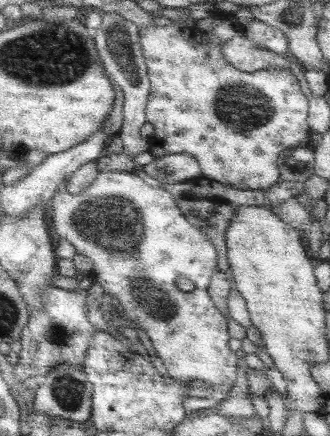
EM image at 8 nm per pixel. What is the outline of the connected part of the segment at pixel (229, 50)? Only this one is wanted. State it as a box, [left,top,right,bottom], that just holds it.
[221,33,292,72]

